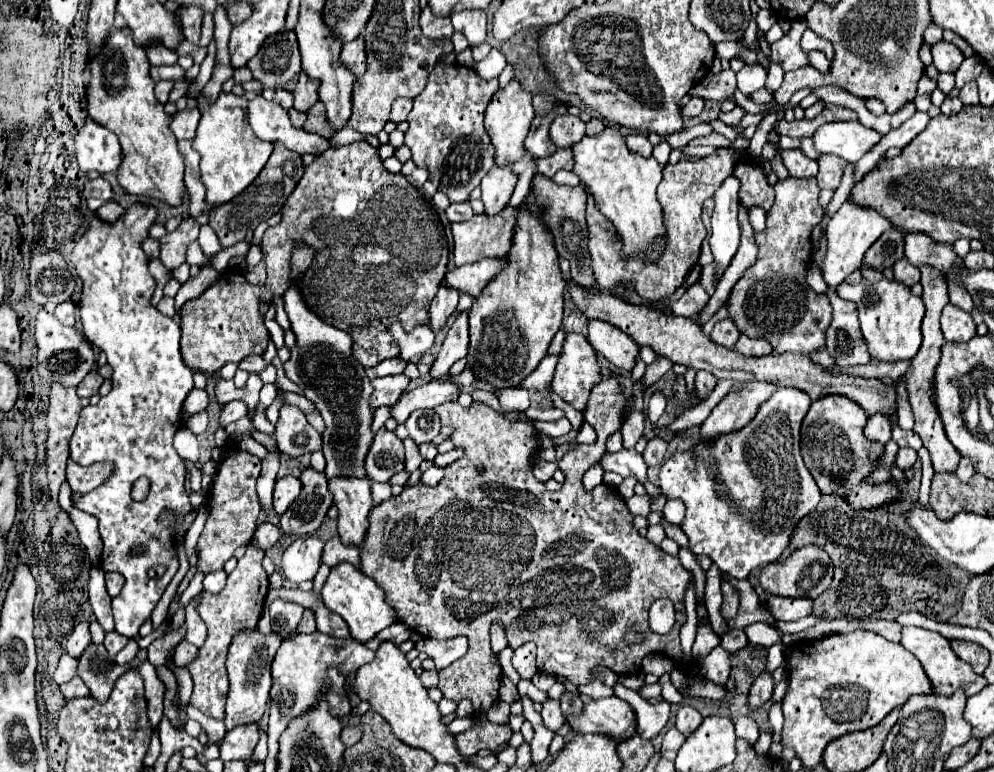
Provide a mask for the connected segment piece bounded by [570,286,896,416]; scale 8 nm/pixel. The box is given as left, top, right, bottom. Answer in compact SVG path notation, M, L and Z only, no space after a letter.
M570 286L570 294L574 302L580 306L580 310L594 320L608 322L622 332L626 332L638 346L650 346L656 356L664 356L674 364L684 364L686 368L694 370L708 370L716 378L730 378L736 384L752 382L752 380L766 380L776 386L792 386L810 396L810 400L818 400L822 396L830 394L840 394L856 402L866 414L884 414L892 416L896 412L896 388L882 384L882 380L876 378L862 378L862 376L848 376L848 374L832 374L828 368L816 364L810 360L806 354L792 354L792 352L772 352L768 356L752 358L752 356L742 356L736 350L728 350L724 346L714 344L698 324L694 324L690 318L684 316L674 316L674 314L664 314L656 308L650 306L634 306L626 304L624 300L612 296L610 292L584 292L584 288Z

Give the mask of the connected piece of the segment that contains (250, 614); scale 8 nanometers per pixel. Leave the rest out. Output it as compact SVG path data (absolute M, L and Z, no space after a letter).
M252 544L248 546L246 554L238 560L236 568L228 574L228 582L222 592L218 594L208 594L200 592L200 604L198 604L198 614L208 626L208 638L206 644L200 648L198 658L188 666L188 672L192 674L194 680L194 692L192 692L192 706L196 706L200 712L204 712L210 718L224 718L224 704L226 704L226 694L228 694L228 678L226 678L226 652L230 646L232 636L242 630L242 628L256 628L256 622L262 614L264 598L268 592L268 574L262 568L262 558L264 552L260 548L254 548Z

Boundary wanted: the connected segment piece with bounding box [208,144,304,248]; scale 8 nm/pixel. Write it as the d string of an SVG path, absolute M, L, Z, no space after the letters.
M274 144L274 152L272 152L270 160L266 162L264 170L258 174L258 178L236 200L230 200L230 204L216 206L210 212L208 224L220 236L222 248L228 248L228 246L244 240L246 234L250 230L254 230L260 222L266 222L270 216L278 214L282 210L284 202L288 200L288 196L292 194L292 190L296 188L296 184L300 182L302 174L304 174L304 166L302 166L300 154L284 148L282 144Z

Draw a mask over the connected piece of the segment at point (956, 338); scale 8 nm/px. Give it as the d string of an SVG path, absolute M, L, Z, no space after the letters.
M948 304L940 318L946 342L968 342L976 336L976 324L968 312Z

